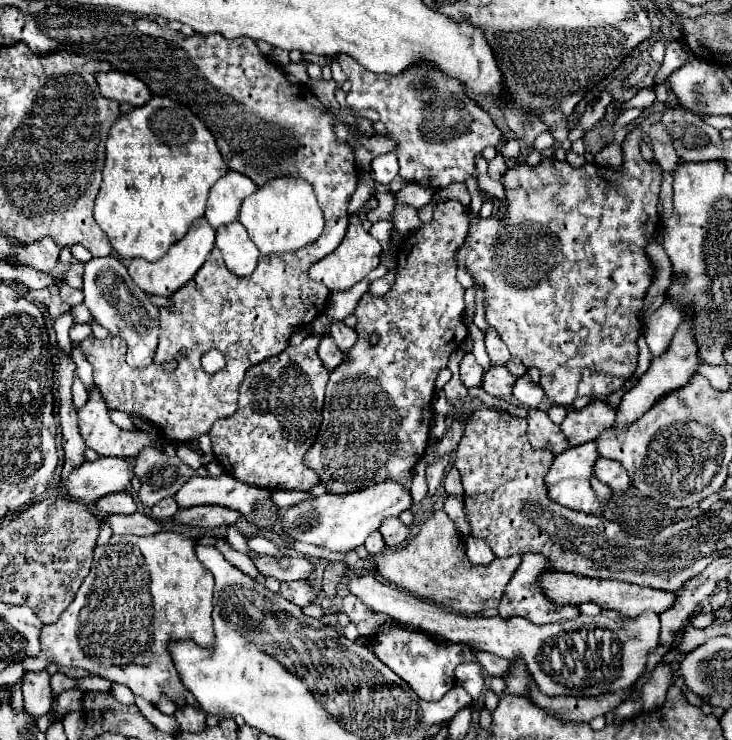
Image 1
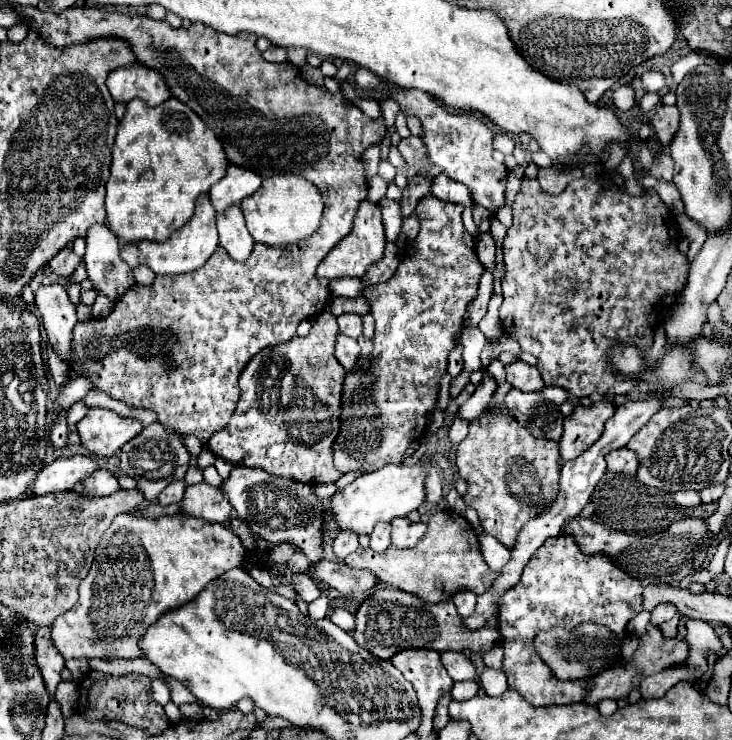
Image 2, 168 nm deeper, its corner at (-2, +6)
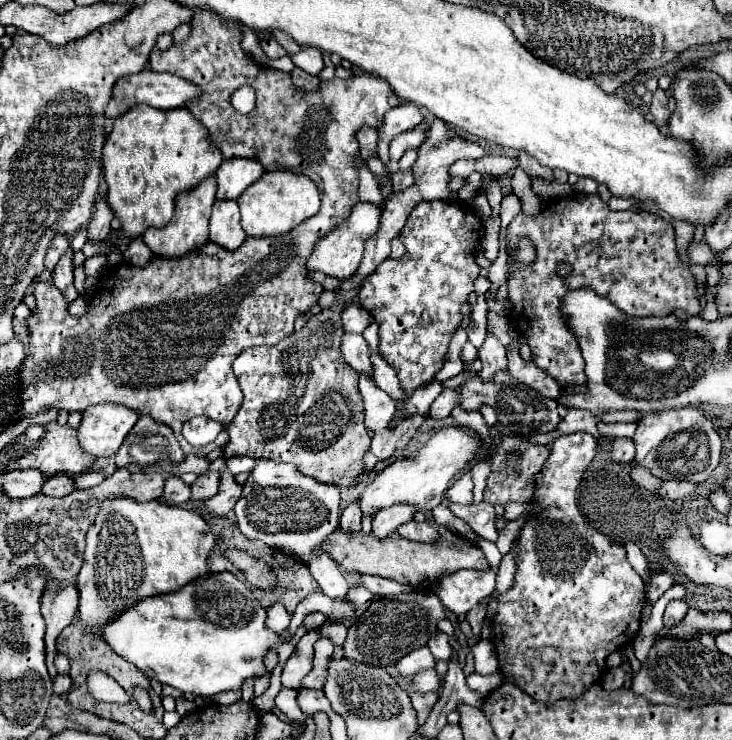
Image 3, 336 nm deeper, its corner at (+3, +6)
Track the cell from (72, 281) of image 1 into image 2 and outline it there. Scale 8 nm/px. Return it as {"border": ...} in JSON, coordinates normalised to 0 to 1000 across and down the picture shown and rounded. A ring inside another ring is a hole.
{"border":[[[89,332],[86,338],[81,338],[81,343],[75,343],[75,346],[70,349],[67,362],[70,362],[78,373],[94,376],[94,373],[102,368],[102,362],[108,359],[108,354],[111,354],[111,349],[108,349],[94,332]]]}

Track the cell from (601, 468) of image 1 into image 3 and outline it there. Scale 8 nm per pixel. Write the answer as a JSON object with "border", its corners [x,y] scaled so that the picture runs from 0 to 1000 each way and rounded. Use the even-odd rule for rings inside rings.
{"border":[[[842,592],[836,597],[836,622],[847,627],[861,627],[866,622],[866,600],[861,592]]]}

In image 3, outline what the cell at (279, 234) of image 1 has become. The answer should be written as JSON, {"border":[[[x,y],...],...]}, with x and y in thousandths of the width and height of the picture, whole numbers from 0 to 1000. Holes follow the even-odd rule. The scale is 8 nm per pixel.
{"border":[[[361,232],[352,246],[325,268],[331,286],[331,308],[339,319],[383,319],[421,297],[437,284],[437,259],[432,249],[399,232]]]}

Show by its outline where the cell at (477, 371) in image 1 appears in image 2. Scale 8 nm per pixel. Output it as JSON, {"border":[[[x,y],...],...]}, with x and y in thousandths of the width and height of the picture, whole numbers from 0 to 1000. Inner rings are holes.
{"border":[[[630,503],[624,511],[619,511],[616,524],[613,524],[613,535],[616,535],[616,538],[627,535],[627,530],[630,530],[638,519],[641,519],[641,505],[638,505],[638,503]]]}

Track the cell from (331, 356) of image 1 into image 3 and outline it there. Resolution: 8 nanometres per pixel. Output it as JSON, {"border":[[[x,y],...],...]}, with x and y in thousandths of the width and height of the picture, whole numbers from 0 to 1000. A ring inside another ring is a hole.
{"border":[[[473,451],[467,457],[464,476],[473,492],[478,492],[486,503],[497,503],[508,508],[508,492],[503,486],[503,465],[492,451]]]}

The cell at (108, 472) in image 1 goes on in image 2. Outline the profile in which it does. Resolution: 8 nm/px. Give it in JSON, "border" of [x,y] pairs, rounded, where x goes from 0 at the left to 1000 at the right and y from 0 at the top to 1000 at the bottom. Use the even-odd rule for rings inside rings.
{"border":[[[119,616],[81,619],[81,622],[64,627],[59,635],[53,635],[53,643],[45,651],[45,670],[97,662],[102,657],[102,651],[122,643],[133,632],[135,630],[130,627],[130,622],[119,619]]]}

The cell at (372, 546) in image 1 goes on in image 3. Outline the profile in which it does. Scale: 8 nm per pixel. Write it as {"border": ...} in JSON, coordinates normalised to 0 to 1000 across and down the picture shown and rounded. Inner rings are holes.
{"border":[[[533,684],[533,689],[519,689],[508,703],[508,719],[516,730],[527,730],[546,708],[560,705],[566,697],[563,684]]]}

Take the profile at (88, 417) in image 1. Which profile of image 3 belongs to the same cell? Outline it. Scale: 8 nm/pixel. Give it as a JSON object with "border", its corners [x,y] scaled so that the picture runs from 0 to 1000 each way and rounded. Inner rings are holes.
{"border":[[[123,549],[112,557],[107,597],[115,611],[131,619],[148,619],[161,611],[186,570],[189,559],[183,554],[172,554],[169,549]]]}

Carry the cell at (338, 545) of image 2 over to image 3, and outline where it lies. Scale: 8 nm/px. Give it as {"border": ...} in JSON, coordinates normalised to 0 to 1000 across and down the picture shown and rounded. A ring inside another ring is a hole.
{"border":[[[478,678],[467,695],[464,695],[464,708],[462,714],[473,722],[486,722],[492,716],[492,705],[495,705],[495,695],[489,689],[489,681],[486,678]]]}

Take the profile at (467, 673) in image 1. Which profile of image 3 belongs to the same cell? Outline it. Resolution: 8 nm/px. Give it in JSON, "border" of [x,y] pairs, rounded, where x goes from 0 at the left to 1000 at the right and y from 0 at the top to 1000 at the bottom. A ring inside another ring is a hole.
{"border":[[[607,854],[596,857],[593,862],[587,862],[585,876],[587,876],[587,881],[593,884],[593,889],[596,889],[596,892],[612,892],[612,889],[615,889],[615,884],[617,884],[615,870],[612,870],[612,859],[609,859]]]}

